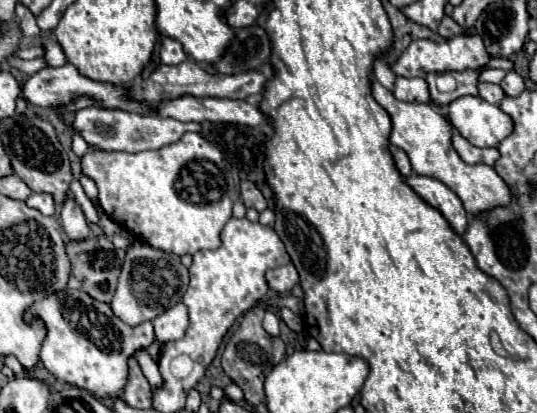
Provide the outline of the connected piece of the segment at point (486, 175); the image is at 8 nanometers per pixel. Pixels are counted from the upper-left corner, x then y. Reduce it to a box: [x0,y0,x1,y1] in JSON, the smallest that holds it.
[372,80,512,216]

